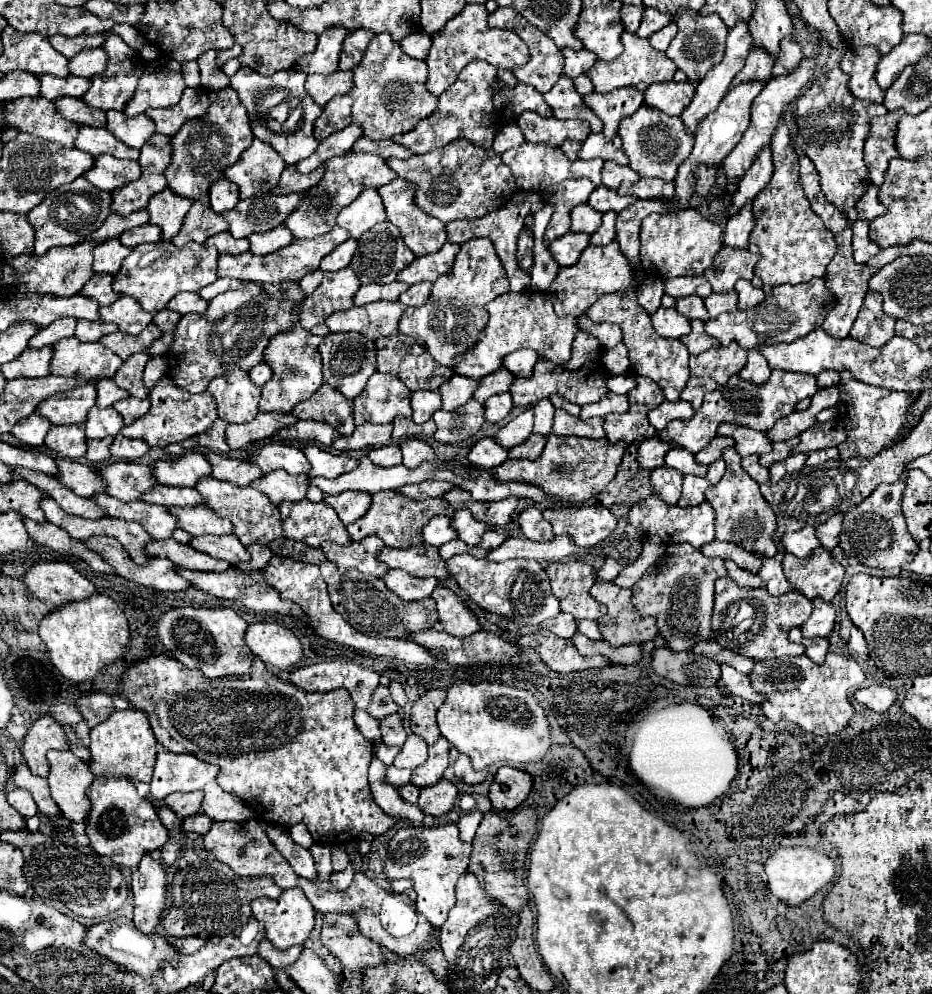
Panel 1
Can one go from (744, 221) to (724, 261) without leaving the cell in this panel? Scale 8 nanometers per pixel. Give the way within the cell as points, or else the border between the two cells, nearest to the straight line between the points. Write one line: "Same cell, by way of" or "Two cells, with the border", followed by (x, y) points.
Two cells, with the border (723, 246), (730, 246), (740, 249), (748, 248)

